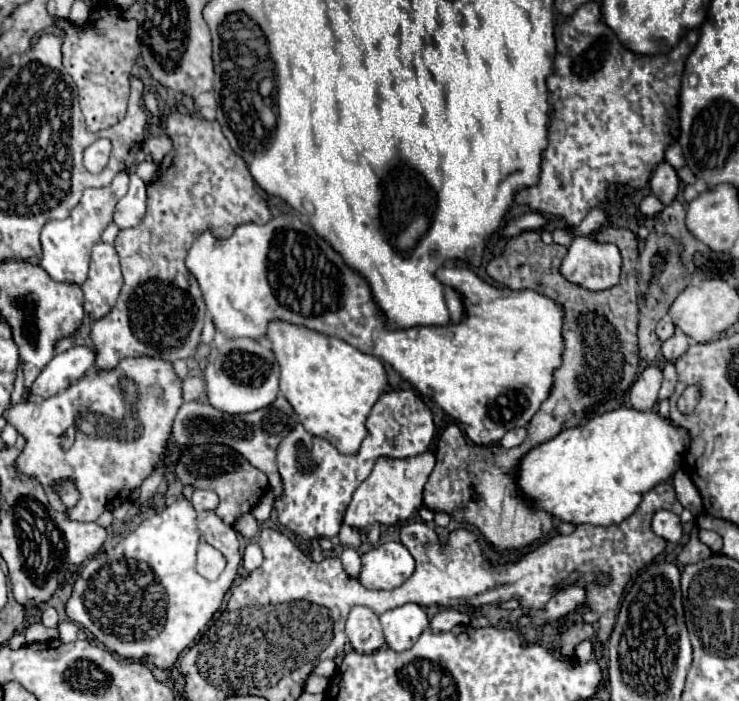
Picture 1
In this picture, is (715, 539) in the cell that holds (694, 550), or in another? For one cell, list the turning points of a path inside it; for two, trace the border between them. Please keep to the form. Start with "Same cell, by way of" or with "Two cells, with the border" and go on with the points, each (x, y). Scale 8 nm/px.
Two cells, with the border (699, 529), (698, 537), (700, 539), (700, 542), (703, 542), (706, 546), (708, 546), (708, 548), (710, 548), (710, 550), (713, 553)

